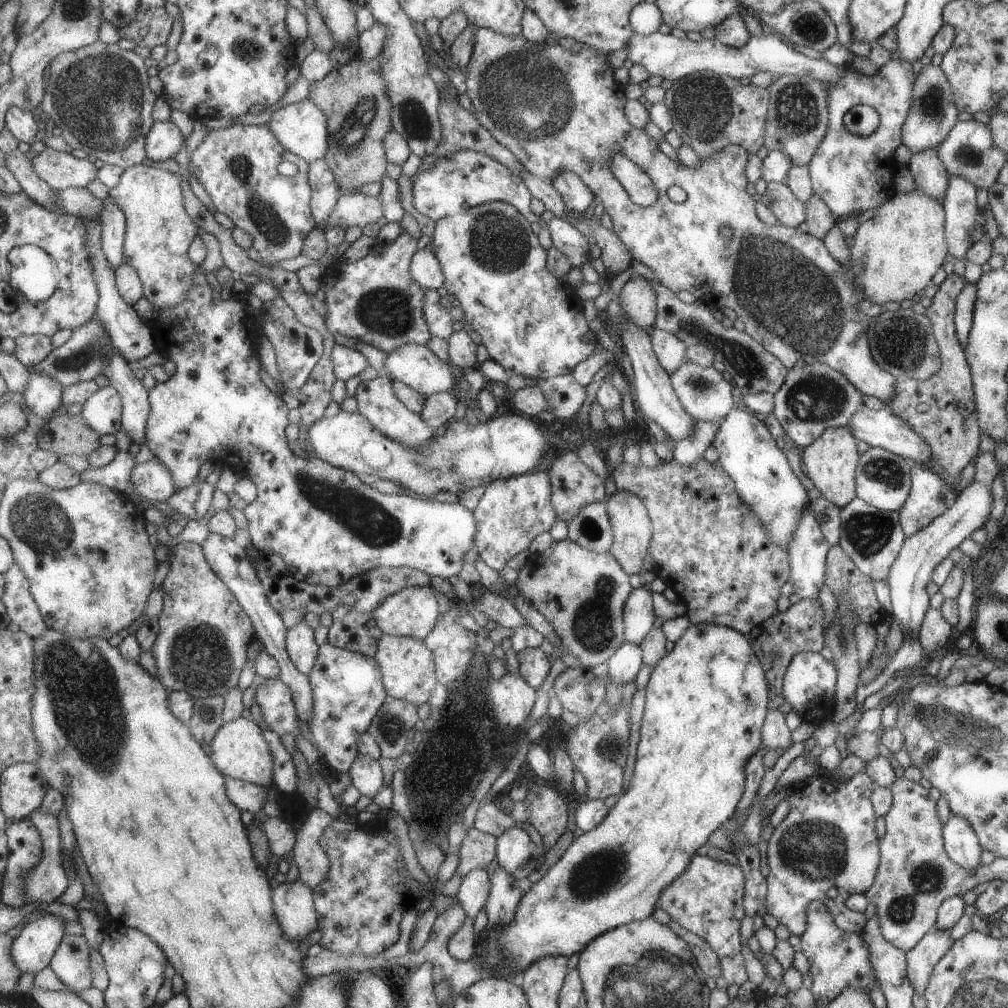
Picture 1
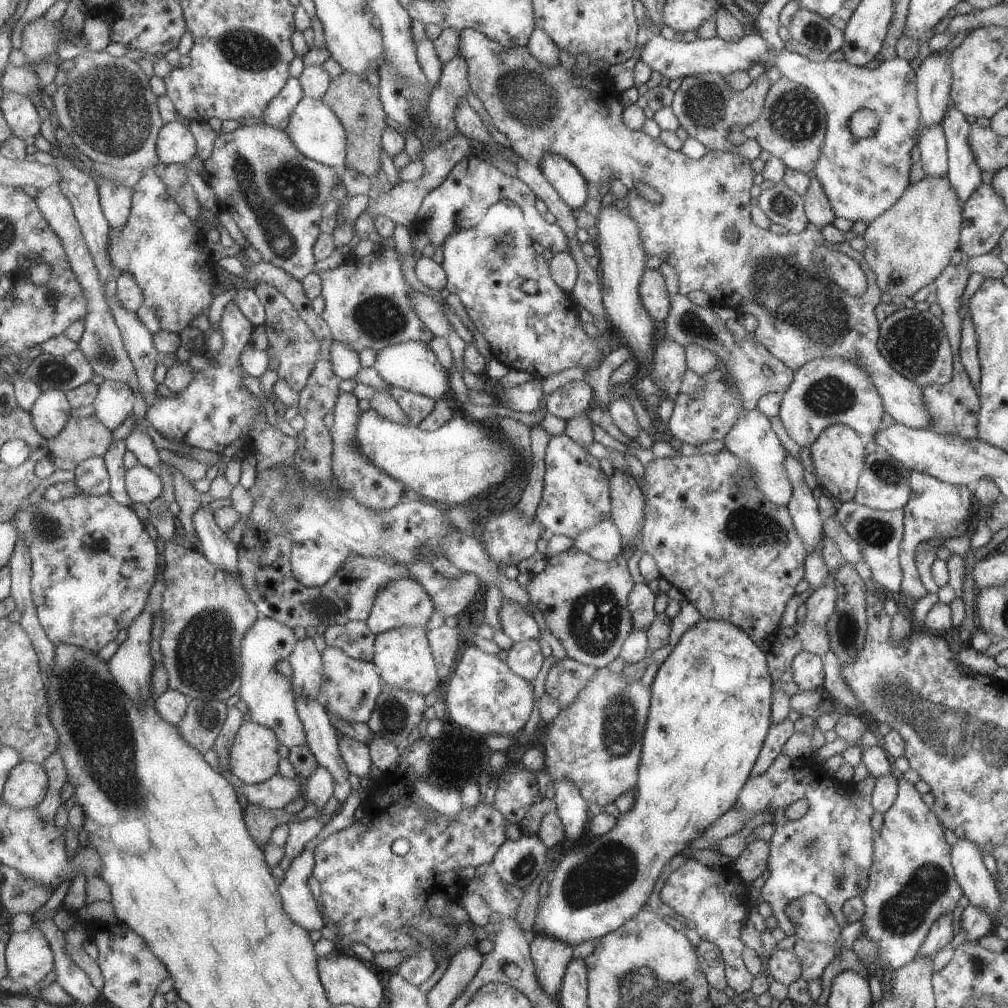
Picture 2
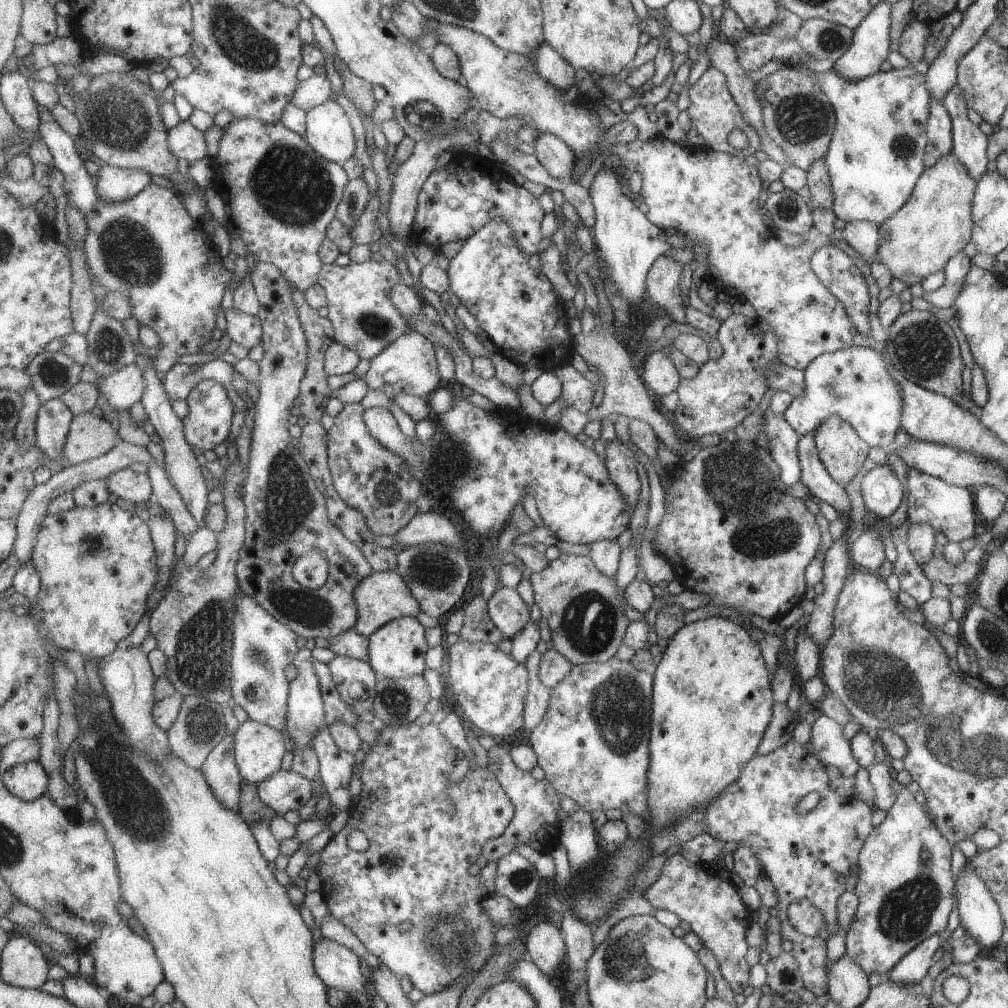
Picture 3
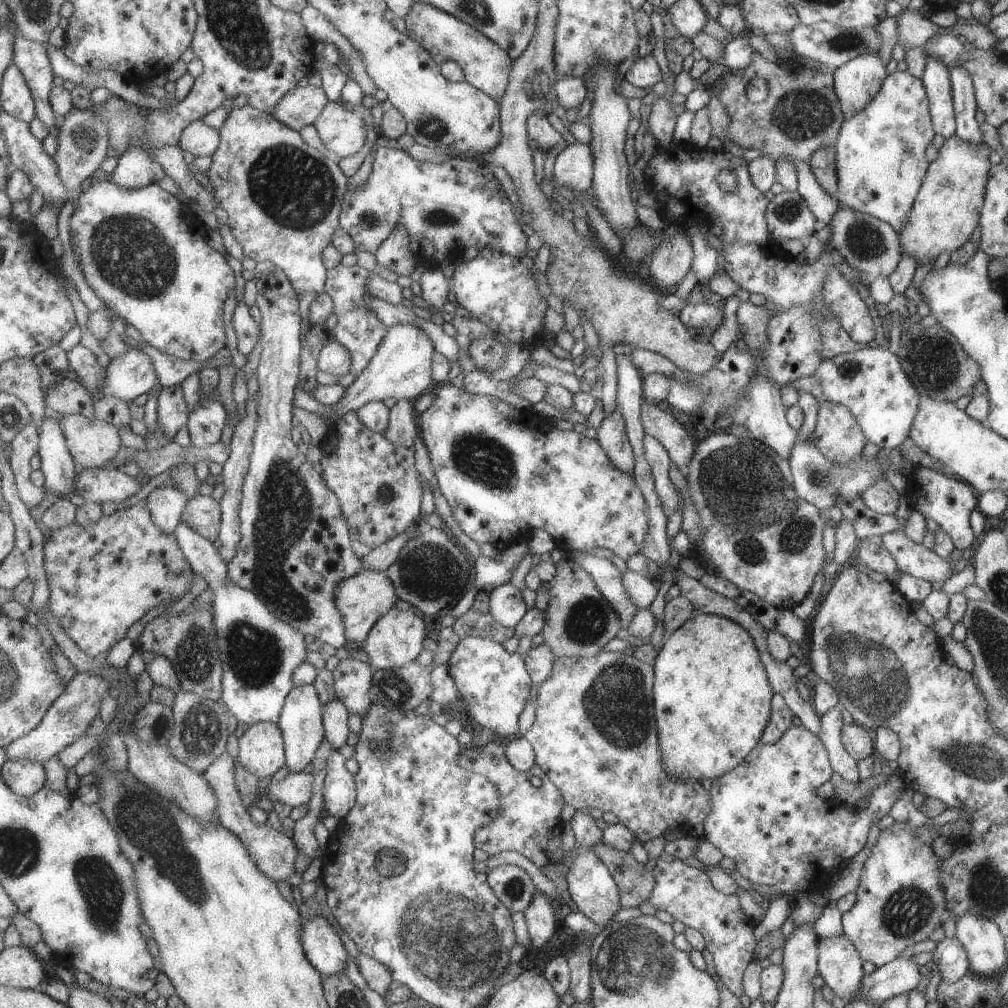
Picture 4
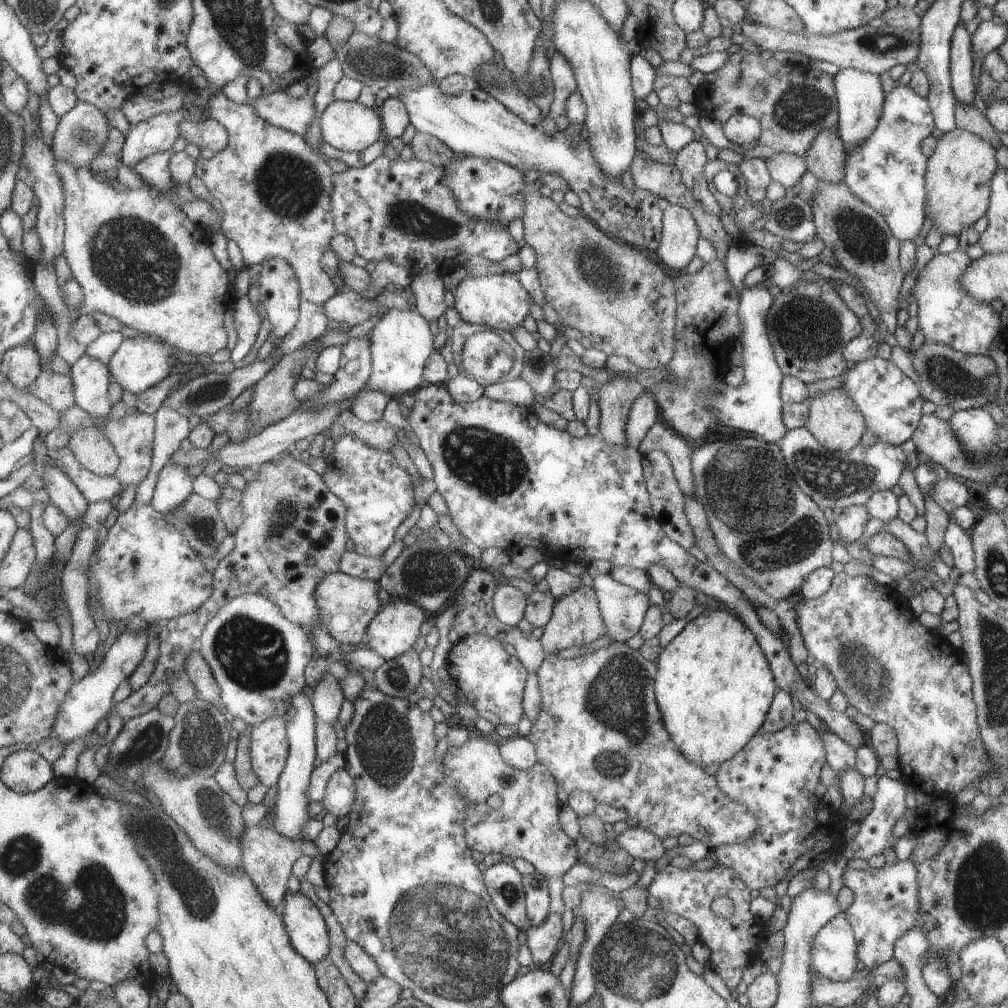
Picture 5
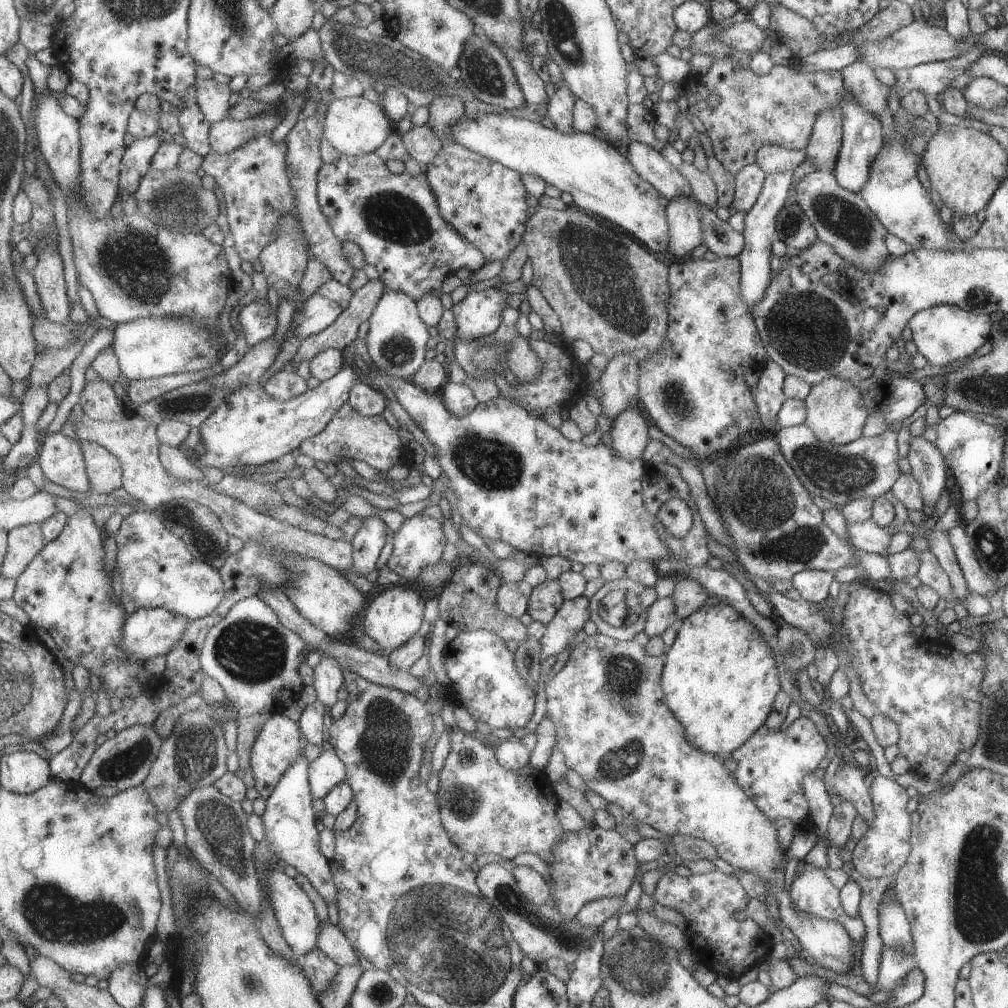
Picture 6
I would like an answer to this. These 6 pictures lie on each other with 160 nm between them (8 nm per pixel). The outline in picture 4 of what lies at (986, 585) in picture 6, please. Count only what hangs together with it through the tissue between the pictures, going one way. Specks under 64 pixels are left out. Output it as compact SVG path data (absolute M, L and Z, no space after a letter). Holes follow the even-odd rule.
M917 466L912 468L907 476L907 489L911 509L935 521L952 540L954 548L962 552L965 548L975 546L978 536L972 531L968 520L969 513L977 506L977 495L971 491L965 481Z

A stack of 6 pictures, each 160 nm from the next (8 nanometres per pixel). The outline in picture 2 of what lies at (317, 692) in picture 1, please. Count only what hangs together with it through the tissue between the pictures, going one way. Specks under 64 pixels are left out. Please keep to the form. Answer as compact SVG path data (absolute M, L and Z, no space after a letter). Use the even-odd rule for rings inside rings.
M327 646L323 651L325 661L324 684L322 686L322 701L329 714L341 717L341 722L368 723L375 700L379 696L383 680L378 668L373 662L360 661L351 658L345 651Z

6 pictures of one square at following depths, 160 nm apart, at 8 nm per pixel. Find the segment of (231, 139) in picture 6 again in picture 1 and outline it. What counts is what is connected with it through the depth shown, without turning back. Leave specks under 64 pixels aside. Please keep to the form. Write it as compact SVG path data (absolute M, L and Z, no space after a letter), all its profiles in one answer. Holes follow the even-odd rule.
M155 122L153 129L147 134L148 158L153 161L171 160L185 146L185 136L173 122Z

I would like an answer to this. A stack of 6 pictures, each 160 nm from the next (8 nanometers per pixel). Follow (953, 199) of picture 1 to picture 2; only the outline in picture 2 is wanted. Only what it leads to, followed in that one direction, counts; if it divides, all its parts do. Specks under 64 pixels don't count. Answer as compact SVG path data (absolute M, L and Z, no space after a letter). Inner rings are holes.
M950 104L941 119L940 125L946 138L948 158L947 180L955 191L956 197L963 206L968 196L981 182L981 169L974 161L969 146L968 134L971 125L965 115Z

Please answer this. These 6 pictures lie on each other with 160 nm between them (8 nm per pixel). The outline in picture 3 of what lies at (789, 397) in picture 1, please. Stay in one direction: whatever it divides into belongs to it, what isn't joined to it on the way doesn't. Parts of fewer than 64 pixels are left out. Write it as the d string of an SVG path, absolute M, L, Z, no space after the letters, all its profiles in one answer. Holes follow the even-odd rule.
M847 347L832 353L823 353L816 356L803 371L804 386L802 394L795 397L789 406L782 412L783 418L801 436L813 432L814 428L830 414L837 414L857 433L857 436L866 442L869 447L879 446L889 449L901 428L900 416L902 411L902 394L897 383L889 374L890 365L885 362L883 352L869 347Z

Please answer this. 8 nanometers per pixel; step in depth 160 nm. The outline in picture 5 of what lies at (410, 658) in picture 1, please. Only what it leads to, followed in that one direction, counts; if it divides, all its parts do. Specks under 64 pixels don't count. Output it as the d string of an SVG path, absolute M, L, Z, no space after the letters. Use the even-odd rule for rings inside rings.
M391 598L387 604L382 604L372 618L365 645L385 661L399 657L411 648L411 644L419 636L419 626L423 620L423 609L416 603Z

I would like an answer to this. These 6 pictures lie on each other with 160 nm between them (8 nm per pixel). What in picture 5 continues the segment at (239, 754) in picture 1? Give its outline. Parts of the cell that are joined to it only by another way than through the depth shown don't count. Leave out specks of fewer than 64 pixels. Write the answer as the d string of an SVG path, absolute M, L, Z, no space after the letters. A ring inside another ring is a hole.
M273 717L252 730L252 765L267 788L278 786L290 753L288 722L285 717Z

